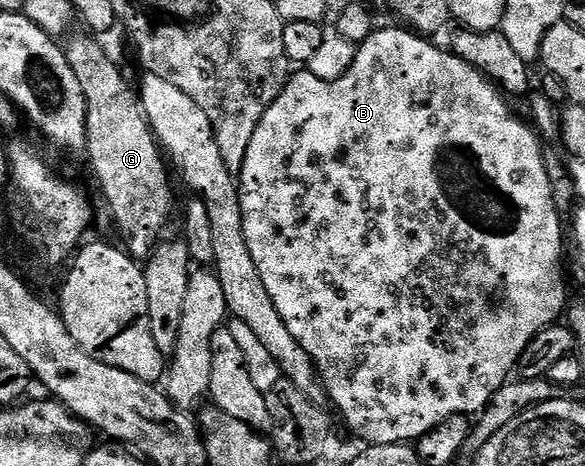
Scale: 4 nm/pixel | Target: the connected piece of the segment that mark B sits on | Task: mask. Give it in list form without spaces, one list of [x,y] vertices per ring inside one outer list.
[[[377,28],[377,29],[374,29],[374,32],[373,32],[373,35],[372,35],[372,36],[370,36],[370,37],[369,37],[369,39],[367,39],[367,40],[366,40],[366,42],[362,42],[362,43],[360,43],[360,45],[358,45],[358,46],[357,46],[357,55],[356,55],[356,56],[355,56],[355,60],[354,60],[354,61],[353,61],[353,63],[352,63],[352,64],[351,64],[351,68],[347,68],[347,72],[346,72],[346,73],[345,73],[345,74],[344,74],[344,75],[343,75],[343,76],[339,76],[339,80],[335,80],[335,81],[334,81],[334,82],[328,82],[328,81],[327,81],[327,80],[319,80],[319,78],[318,78],[318,77],[317,77],[317,76],[315,76],[315,75],[314,75],[314,74],[312,74],[312,73],[311,73],[311,71],[309,71],[309,69],[307,69],[307,68],[301,68],[301,69],[298,69],[298,70],[301,70],[301,71],[299,71],[299,72],[298,72],[298,74],[296,74],[296,72],[293,72],[293,73],[290,73],[290,74],[289,74],[289,75],[288,75],[288,78],[287,78],[287,81],[286,81],[286,83],[285,83],[285,85],[284,85],[284,86],[282,86],[282,87],[281,87],[281,91],[280,91],[280,92],[279,92],[279,96],[278,96],[278,97],[277,97],[277,99],[276,99],[276,100],[274,100],[274,101],[273,101],[273,103],[272,103],[272,104],[271,104],[271,108],[267,108],[267,112],[263,112],[263,120],[259,120],[259,128],[255,128],[255,136],[251,136],[251,145],[249,145],[249,147],[247,147],[247,156],[243,156],[243,164],[242,164],[242,165],[241,165],[241,172],[240,172],[240,175],[239,175],[239,189],[240,189],[240,191],[241,191],[241,207],[242,207],[242,208],[243,208],[243,236],[247,236],[247,248],[251,248],[251,260],[255,260],[255,268],[259,268],[259,276],[260,276],[260,277],[261,277],[261,278],[262,278],[262,280],[263,280],[263,288],[267,288],[267,292],[268,292],[268,293],[269,293],[269,294],[270,294],[270,296],[271,296],[271,300],[275,300],[275,308],[279,308],[279,316],[283,316],[283,324],[287,324],[287,329],[288,329],[288,331],[290,331],[290,332],[291,332],[291,336],[295,336],[295,340],[297,340],[297,341],[298,341],[298,342],[299,342],[299,344],[300,344],[300,345],[301,345],[301,346],[302,346],[302,347],[303,347],[303,348],[304,348],[304,350],[305,350],[305,351],[306,351],[306,352],[307,352],[307,356],[309,356],[309,357],[310,357],[310,359],[311,359],[311,361],[312,361],[312,362],[313,362],[313,365],[314,365],[314,366],[316,366],[316,367],[317,367],[317,376],[318,376],[318,378],[320,378],[320,380],[321,380],[321,384],[322,384],[322,386],[324,386],[324,388],[325,388],[325,396],[326,396],[326,399],[328,399],[328,401],[329,401],[329,402],[330,402],[330,403],[331,403],[331,402],[332,402],[332,401],[333,401],[333,406],[334,406],[334,408],[335,408],[335,409],[337,409],[337,410],[338,410],[338,412],[339,412],[339,413],[341,413],[341,418],[342,418],[342,420],[343,420],[343,421],[345,421],[345,422],[346,422],[346,424],[347,424],[347,425],[349,425],[349,426],[350,426],[350,428],[351,428],[351,429],[353,429],[353,434],[354,434],[354,436],[355,436],[355,437],[357,437],[357,438],[362,438],[362,440],[363,440],[363,441],[362,441],[362,443],[365,443],[365,444],[372,444],[372,445],[375,445],[375,446],[382,446],[382,445],[383,445],[383,444],[395,444],[395,443],[396,443],[396,442],[399,442],[399,443],[402,443],[402,444],[413,444],[413,443],[416,443],[416,441],[417,441],[417,439],[419,439],[419,438],[422,438],[422,437],[423,437],[423,435],[425,435],[425,434],[426,434],[426,432],[427,432],[427,431],[429,431],[429,430],[430,430],[430,429],[431,429],[431,428],[435,428],[435,427],[436,427],[436,426],[437,426],[437,425],[439,425],[439,423],[440,423],[440,422],[441,422],[441,421],[443,421],[443,419],[445,419],[445,418],[450,418],[450,417],[451,417],[451,416],[455,416],[455,415],[456,415],[456,414],[463,414],[463,415],[466,415],[466,416],[476,416],[476,415],[478,415],[478,414],[480,414],[480,413],[481,413],[481,411],[482,411],[482,410],[484,410],[484,408],[485,408],[485,405],[486,405],[486,404],[487,404],[487,403],[489,403],[489,401],[490,401],[490,400],[491,400],[491,396],[495,396],[495,392],[499,392],[499,388],[500,388],[500,387],[501,387],[501,386],[504,386],[504,385],[505,385],[505,383],[506,383],[506,382],[508,382],[508,381],[510,381],[510,378],[511,378],[511,375],[512,375],[512,374],[509,374],[509,373],[511,373],[511,372],[512,372],[512,370],[513,370],[513,373],[514,373],[514,370],[515,370],[515,367],[516,367],[516,366],[517,366],[517,365],[518,365],[518,363],[520,363],[520,360],[521,360],[521,353],[522,353],[522,352],[523,352],[523,348],[527,348],[527,344],[531,344],[531,340],[532,340],[532,339],[533,339],[533,337],[535,337],[535,336],[536,336],[536,335],[537,335],[537,333],[539,333],[539,331],[541,331],[541,330],[542,330],[542,329],[543,329],[543,328],[547,328],[547,327],[548,327],[548,326],[551,326],[551,325],[554,325],[554,323],[556,323],[556,322],[557,322],[557,321],[558,321],[558,319],[560,319],[560,318],[557,318],[557,317],[559,317],[559,316],[560,316],[560,314],[561,314],[561,317],[562,317],[562,315],[564,315],[564,314],[565,314],[565,313],[566,313],[566,310],[567,310],[567,297],[566,297],[566,298],[565,298],[565,274],[564,274],[564,272],[563,272],[563,271],[561,271],[561,220],[563,220],[563,214],[562,214],[562,213],[561,213],[561,212],[560,212],[560,211],[558,211],[558,210],[557,210],[557,208],[556,208],[556,206],[555,206],[555,202],[554,202],[554,200],[552,200],[552,186],[551,186],[551,180],[549,180],[549,179],[548,179],[548,176],[547,176],[547,169],[546,169],[546,168],[545,168],[545,167],[544,167],[544,164],[545,164],[545,153],[546,153],[546,151],[545,151],[545,150],[544,150],[544,149],[543,149],[543,147],[542,147],[542,148],[541,148],[541,145],[543,145],[543,142],[542,142],[542,139],[541,139],[541,138],[540,138],[540,137],[539,137],[539,135],[538,135],[538,133],[537,133],[537,131],[536,131],[536,129],[534,129],[534,127],[533,127],[533,126],[532,126],[532,125],[530,125],[530,123],[529,123],[529,122],[528,122],[528,121],[525,121],[525,122],[526,122],[526,123],[525,123],[525,122],[520,122],[520,120],[519,120],[519,119],[517,119],[517,118],[516,118],[516,116],[515,116],[515,115],[513,115],[513,114],[512,114],[512,112],[511,112],[511,111],[509,111],[509,106],[508,106],[508,104],[507,104],[507,103],[505,103],[505,102],[504,102],[504,100],[505,100],[505,101],[506,101],[506,99],[505,99],[505,98],[504,98],[504,97],[503,97],[503,94],[502,94],[502,91],[500,91],[500,90],[498,90],[498,89],[497,89],[497,87],[496,87],[496,86],[494,86],[494,85],[493,85],[493,83],[492,83],[492,82],[490,82],[490,81],[489,81],[489,79],[487,79],[487,78],[484,78],[484,76],[482,76],[482,74],[480,74],[480,72],[478,72],[478,70],[476,70],[476,69],[475,69],[475,68],[471,68],[471,67],[470,67],[470,66],[468,66],[468,65],[467,65],[467,64],[466,64],[466,62],[464,62],[464,61],[463,61],[463,60],[459,60],[459,59],[458,59],[458,58],[456,58],[456,57],[455,57],[455,55],[454,55],[454,54],[453,54],[453,53],[451,53],[451,52],[450,52],[450,51],[449,51],[449,50],[448,50],[448,49],[445,49],[445,48],[442,48],[442,50],[440,50],[440,48],[439,48],[439,47],[437,47],[437,46],[432,46],[432,44],[431,44],[431,43],[429,43],[429,42],[432,42],[432,41],[430,41],[430,39],[429,39],[429,38],[428,38],[428,37],[425,37],[425,36],[422,36],[422,35],[420,35],[420,34],[418,34],[418,33],[416,33],[416,32],[410,32],[410,31],[409,31],[409,30],[408,30],[408,29],[405,29],[405,28],[400,28],[400,29],[401,29],[401,30],[381,30],[381,28]]]

